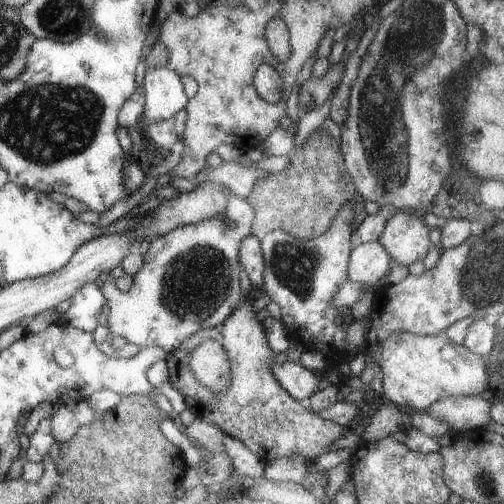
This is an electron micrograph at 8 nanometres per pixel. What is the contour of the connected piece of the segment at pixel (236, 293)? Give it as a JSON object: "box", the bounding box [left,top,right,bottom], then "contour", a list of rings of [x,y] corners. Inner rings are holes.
{"box":[100,194,254,356],"contour":[[[227,194],[227,196],[225,196],[225,210],[223,216],[215,215],[210,219],[199,221],[198,223],[178,226],[167,234],[153,238],[153,240],[149,242],[150,245],[147,252],[145,252],[145,255],[142,256],[141,268],[139,268],[139,270],[134,274],[133,283],[126,292],[119,291],[119,289],[115,287],[114,280],[112,278],[107,278],[107,282],[100,287],[100,294],[104,296],[104,303],[105,306],[107,306],[107,318],[105,318],[105,323],[103,326],[107,327],[109,338],[119,336],[119,338],[125,338],[127,342],[139,345],[141,348],[161,347],[167,353],[167,356],[169,356],[174,348],[177,348],[183,340],[185,340],[190,334],[193,334],[196,330],[208,329],[214,327],[215,325],[221,324],[223,320],[231,314],[231,311],[243,302],[244,295],[243,291],[239,287],[239,278],[237,277],[239,270],[241,270],[237,253],[243,238],[250,234],[250,226],[253,217],[254,210],[247,204],[244,198],[237,198],[236,196]],[[224,217],[227,217],[235,222],[235,228],[229,228],[224,220]]]}

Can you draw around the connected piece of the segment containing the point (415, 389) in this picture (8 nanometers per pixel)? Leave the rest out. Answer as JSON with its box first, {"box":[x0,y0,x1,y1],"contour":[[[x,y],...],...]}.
{"box":[378,331,493,411],"contour":[[[443,331],[434,335],[414,335],[411,333],[399,333],[391,335],[382,344],[382,352],[378,360],[381,370],[382,396],[398,408],[406,411],[423,411],[437,399],[456,396],[479,395],[493,384],[489,383],[487,372],[479,355],[469,352],[463,345],[455,344],[445,338]]]}

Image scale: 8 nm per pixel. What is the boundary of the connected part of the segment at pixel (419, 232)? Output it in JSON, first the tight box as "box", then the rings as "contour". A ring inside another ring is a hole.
{"box":[376,211,430,266],"contour":[[[395,211],[376,241],[391,257],[391,262],[408,266],[414,260],[423,260],[430,245],[429,229],[419,214]]]}

